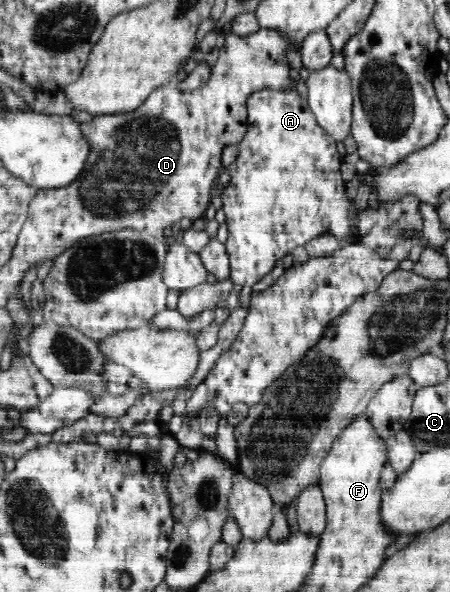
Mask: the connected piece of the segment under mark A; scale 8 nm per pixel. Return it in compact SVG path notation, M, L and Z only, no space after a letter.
M294 87L285 90L277 90L272 88L264 88L255 91L251 97L247 97L247 114L248 114L248 129L245 131L244 137L237 145L235 161L228 166L229 173L231 175L231 181L224 187L224 191L220 198L222 199L222 208L226 215L226 223L228 227L228 238L225 242L226 252L230 261L230 280L233 283L237 283L245 287L245 285L255 285L257 281L261 281L261 278L269 273L275 265L275 261L279 261L291 253L298 245L305 245L311 239L315 237L321 237L321 235L332 235L339 241L350 241L351 244L360 244L369 246L373 250L381 250L386 252L392 249L397 243L401 243L403 239L414 239L405 236L405 231L422 231L423 218L421 218L421 210L419 210L419 203L421 201L414 199L414 197L405 197L403 201L395 201L385 205L370 204L368 212L362 214L352 213L353 201L347 198L346 195L346 182L342 179L342 173L340 165L342 164L342 157L336 148L336 141L325 130L323 130L317 122L315 115L311 112L309 103L305 98L301 98Z

